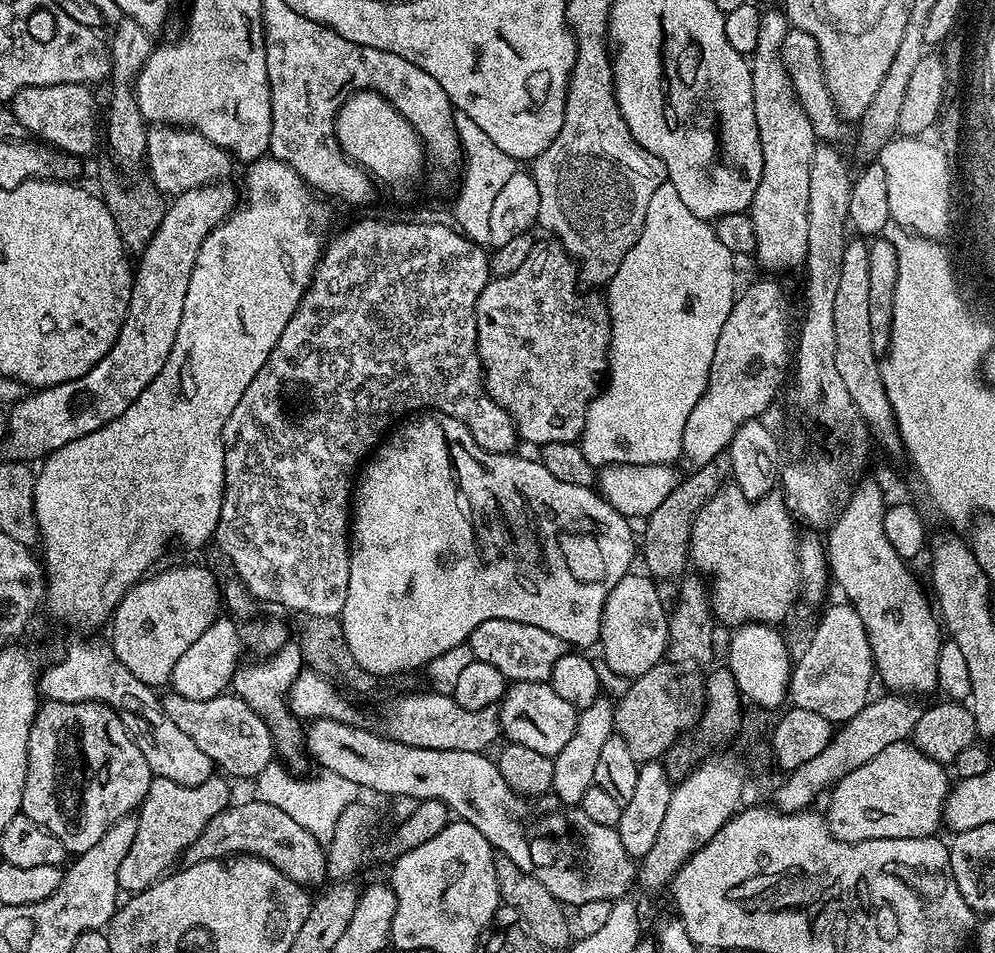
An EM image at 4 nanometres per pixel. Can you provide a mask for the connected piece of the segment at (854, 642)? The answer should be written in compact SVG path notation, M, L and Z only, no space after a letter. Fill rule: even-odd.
M847 602L839 603L830 605L821 614L804 653L795 661L792 680L788 684L788 695L795 707L814 710L814 714L822 714L822 718L833 722L854 718L854 714L868 704L872 680L874 684L874 665L866 626L862 626L856 608Z

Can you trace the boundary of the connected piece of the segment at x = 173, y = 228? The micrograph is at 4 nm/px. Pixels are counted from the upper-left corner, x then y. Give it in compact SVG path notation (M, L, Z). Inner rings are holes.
M232 182L188 190L165 207L162 226L158 226L154 238L139 255L140 266L135 267L132 277L128 313L114 346L82 378L33 391L11 405L7 413L8 435L2 440L8 460L36 462L66 442L94 434L94 430L114 422L154 382L162 366L166 366L170 350L174 350L178 326L182 326L182 306L186 306L186 286L198 250L202 250L202 242L237 207Z

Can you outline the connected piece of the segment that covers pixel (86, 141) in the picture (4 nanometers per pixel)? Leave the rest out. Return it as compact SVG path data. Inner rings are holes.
M86 84L24 88L10 101L10 107L29 137L71 156L85 158L96 148L96 100L92 92L93 89Z

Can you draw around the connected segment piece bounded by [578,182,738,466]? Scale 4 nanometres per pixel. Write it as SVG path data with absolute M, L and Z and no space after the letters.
M664 183L654 190L654 198L650 198L650 206L646 206L646 222L642 226L642 234L634 246L630 246L630 254L622 258L622 266L618 266L618 274L606 285L606 299L608 302L608 313L610 314L610 346L608 347L608 370L606 373L606 387L600 395L595 396L590 402L586 414L586 426L580 435L579 445L582 454L586 454L586 462L597 466L606 464L637 464L638 466L650 466L651 464L672 464L679 461L682 456L682 445L684 443L684 427L686 418L694 410L698 398L708 385L710 374L710 362L714 362L714 346L718 346L718 334L722 334L722 325L726 318L730 318L732 304L736 301L738 287L736 288L736 264L733 254L718 242L716 229L707 220L699 220L690 209L678 198L678 190L674 186Z

